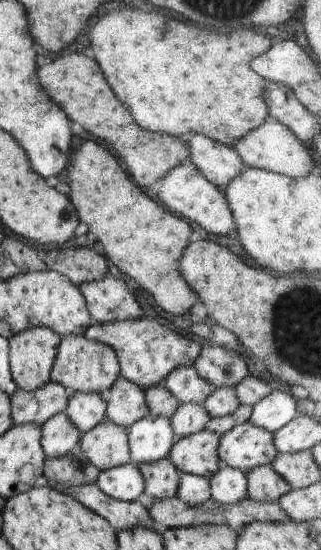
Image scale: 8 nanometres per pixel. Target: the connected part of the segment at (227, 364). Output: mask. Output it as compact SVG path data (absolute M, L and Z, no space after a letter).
M203 346L193 366L203 380L216 388L234 387L250 374L242 357L239 350Z

